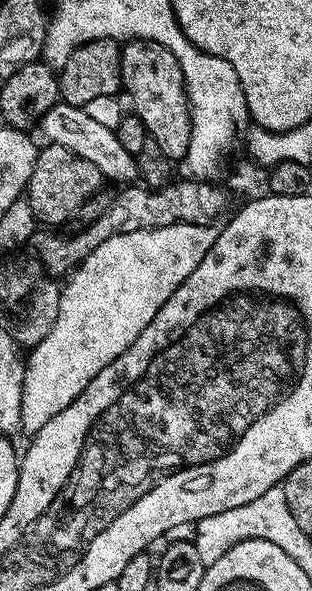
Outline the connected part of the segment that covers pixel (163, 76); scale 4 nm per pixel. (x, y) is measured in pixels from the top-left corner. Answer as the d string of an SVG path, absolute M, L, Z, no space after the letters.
M130 39L122 45L120 71L122 89L134 104L132 113L143 121L147 138L155 140L170 161L181 162L192 137L192 123L184 75L180 71L180 63L176 63L176 55L155 41Z

